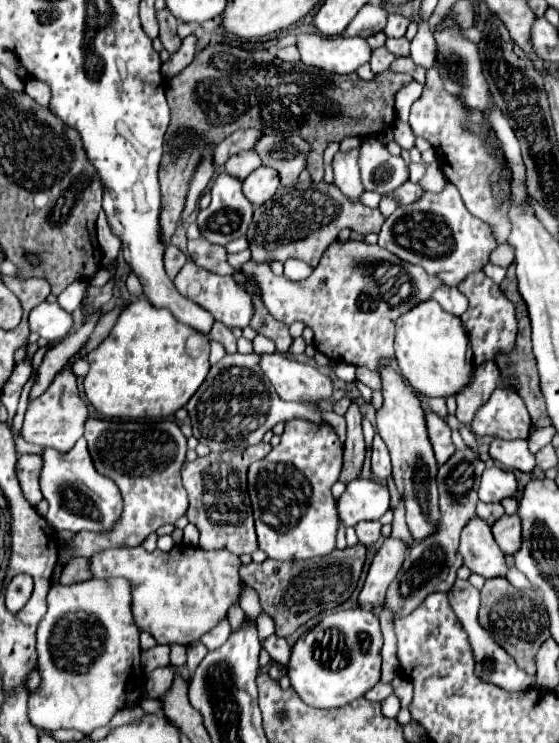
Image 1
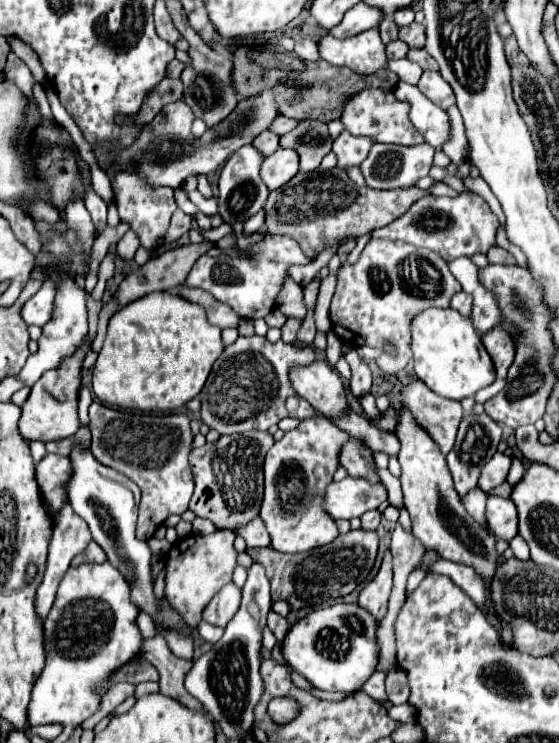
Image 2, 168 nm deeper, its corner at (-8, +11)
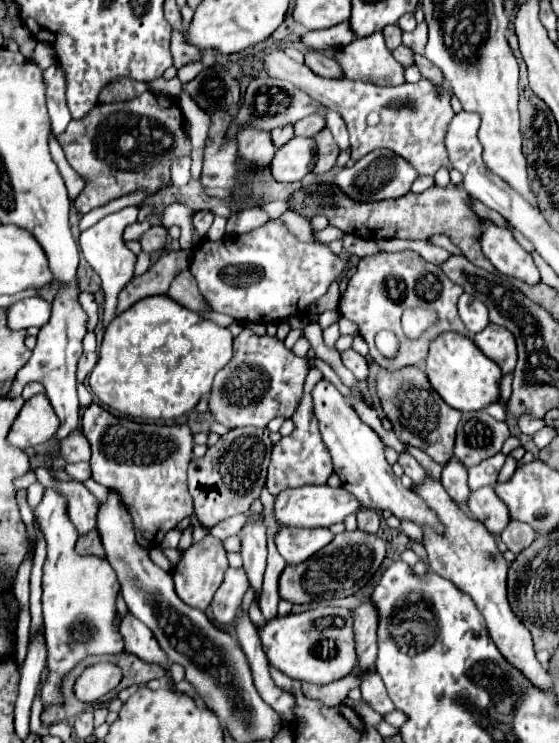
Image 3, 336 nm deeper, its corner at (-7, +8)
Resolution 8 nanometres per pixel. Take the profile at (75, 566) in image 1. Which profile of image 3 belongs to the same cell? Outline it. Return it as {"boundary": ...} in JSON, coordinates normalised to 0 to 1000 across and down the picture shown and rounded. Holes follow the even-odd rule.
{"boundary":[[[165,713],[165,716],[150,719],[150,721],[143,721],[140,729],[136,729],[136,743],[140,743],[143,748],[165,746],[165,748],[179,748],[179,751],[186,751],[186,738],[182,738],[182,732],[179,732],[179,721],[175,721],[175,716]]]}

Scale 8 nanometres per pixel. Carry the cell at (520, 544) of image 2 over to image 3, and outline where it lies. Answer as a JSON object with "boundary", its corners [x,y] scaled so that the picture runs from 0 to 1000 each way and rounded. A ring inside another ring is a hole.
{"boundary":[[[916,700],[898,716],[898,729],[919,746],[930,746],[937,738],[945,738],[955,729],[955,724],[959,724],[959,716],[945,705],[923,703],[923,700]]]}

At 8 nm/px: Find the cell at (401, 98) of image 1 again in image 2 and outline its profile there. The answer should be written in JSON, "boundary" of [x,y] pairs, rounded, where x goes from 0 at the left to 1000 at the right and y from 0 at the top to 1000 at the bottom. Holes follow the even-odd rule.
{"boundary":[[[717,79],[717,82],[696,82],[696,93],[707,96],[714,101],[714,106],[728,109],[728,112],[739,112],[746,114],[757,93],[746,87],[746,85],[735,85],[728,79]]]}

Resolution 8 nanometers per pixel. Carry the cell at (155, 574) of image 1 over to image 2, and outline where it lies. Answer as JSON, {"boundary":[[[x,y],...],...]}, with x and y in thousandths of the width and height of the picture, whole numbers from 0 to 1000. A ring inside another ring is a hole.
{"boundary":[[[388,715],[381,720],[338,720],[306,736],[295,752],[299,760],[299,787],[295,803],[327,828],[327,833],[349,847],[360,836],[360,825],[377,803],[395,793],[395,787],[413,782],[417,766],[424,760],[424,742],[417,736],[420,720],[413,715]]]}

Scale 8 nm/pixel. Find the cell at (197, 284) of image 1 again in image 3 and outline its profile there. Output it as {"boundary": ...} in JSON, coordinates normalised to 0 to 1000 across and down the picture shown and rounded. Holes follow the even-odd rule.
{"boundary":[[[483,296],[444,315],[401,318],[386,326],[358,323],[347,334],[340,366],[383,420],[408,423],[429,433],[479,436],[512,425],[547,423],[551,412],[605,377],[626,347],[623,336],[597,345],[580,328],[544,328],[504,301]]]}

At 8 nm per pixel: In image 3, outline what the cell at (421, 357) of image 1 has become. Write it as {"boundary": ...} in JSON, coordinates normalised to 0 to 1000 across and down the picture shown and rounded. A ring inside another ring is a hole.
{"boundary":[[[794,447],[794,452],[769,460],[766,479],[762,479],[762,495],[758,495],[773,522],[787,530],[787,536],[823,552],[862,552],[873,544],[891,541],[894,528],[894,511],[898,501],[894,495],[873,485],[852,463],[844,463],[841,455],[823,452],[819,447]]]}

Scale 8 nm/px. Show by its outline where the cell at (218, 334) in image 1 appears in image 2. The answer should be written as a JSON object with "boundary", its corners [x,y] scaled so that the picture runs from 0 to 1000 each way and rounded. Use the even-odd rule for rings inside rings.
{"boundary":[[[324,384],[320,394],[324,394],[327,402],[338,402],[342,408],[360,410],[367,416],[377,437],[388,437],[395,443],[424,440],[424,435],[428,435],[424,421],[417,421],[417,416],[410,416],[410,410],[388,405],[377,394],[363,392],[363,389],[352,389],[352,386],[335,386],[335,384]]]}

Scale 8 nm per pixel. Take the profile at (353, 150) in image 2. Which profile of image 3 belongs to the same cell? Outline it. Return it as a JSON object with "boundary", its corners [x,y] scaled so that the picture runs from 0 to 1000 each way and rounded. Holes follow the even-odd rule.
{"boundary":[[[587,148],[583,170],[590,172],[590,178],[594,178],[594,183],[597,183],[597,188],[601,188],[605,199],[608,199],[608,202],[623,202],[623,199],[626,199],[626,194],[623,194],[623,175],[619,175],[615,162],[612,162],[601,151]]]}

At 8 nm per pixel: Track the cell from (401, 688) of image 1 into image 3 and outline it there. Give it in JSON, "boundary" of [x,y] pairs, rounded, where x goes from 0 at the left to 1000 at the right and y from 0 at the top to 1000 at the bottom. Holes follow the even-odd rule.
{"boundary":[[[669,904],[669,907],[658,907],[648,918],[648,939],[680,961],[691,961],[691,958],[701,958],[705,956],[705,948],[694,937],[694,929],[687,926],[687,918],[680,915],[680,910]]]}

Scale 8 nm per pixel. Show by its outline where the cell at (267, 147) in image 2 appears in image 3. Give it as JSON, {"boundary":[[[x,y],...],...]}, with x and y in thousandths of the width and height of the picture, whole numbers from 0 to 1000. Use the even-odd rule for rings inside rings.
{"boundary":[[[508,170],[508,172],[490,172],[487,178],[487,191],[490,191],[490,197],[494,199],[501,199],[501,197],[508,197],[526,180],[522,180],[522,170]]]}

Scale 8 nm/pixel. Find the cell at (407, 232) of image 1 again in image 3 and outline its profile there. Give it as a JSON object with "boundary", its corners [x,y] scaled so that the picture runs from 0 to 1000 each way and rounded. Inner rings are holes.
{"boundary":[[[862,293],[859,304],[862,304],[862,315],[855,318],[855,326],[862,342],[884,355],[884,361],[894,369],[937,377],[945,382],[966,380],[962,361],[955,358],[948,342],[919,323],[909,307],[887,304],[873,293]]]}

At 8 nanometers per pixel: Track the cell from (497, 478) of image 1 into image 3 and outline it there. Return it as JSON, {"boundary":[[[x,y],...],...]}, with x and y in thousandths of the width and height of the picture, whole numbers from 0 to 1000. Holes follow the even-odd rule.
{"boundary":[[[891,608],[887,614],[859,622],[848,630],[841,630],[837,633],[841,659],[855,659],[862,654],[884,654],[887,651],[887,643],[891,643],[891,635],[902,627],[902,619],[905,619],[905,614],[898,608]]]}

